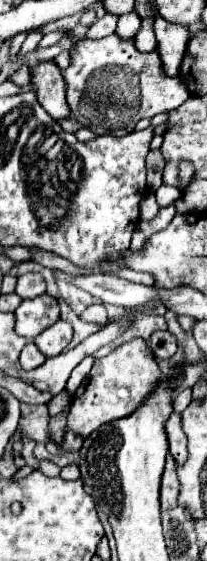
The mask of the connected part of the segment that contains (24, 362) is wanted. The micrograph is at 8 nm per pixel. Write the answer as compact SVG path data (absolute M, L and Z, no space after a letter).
M27 343L25 349L21 351L21 367L23 367L23 369L35 369L35 367L43 365L45 359L47 359L47 357L45 357L33 343Z

